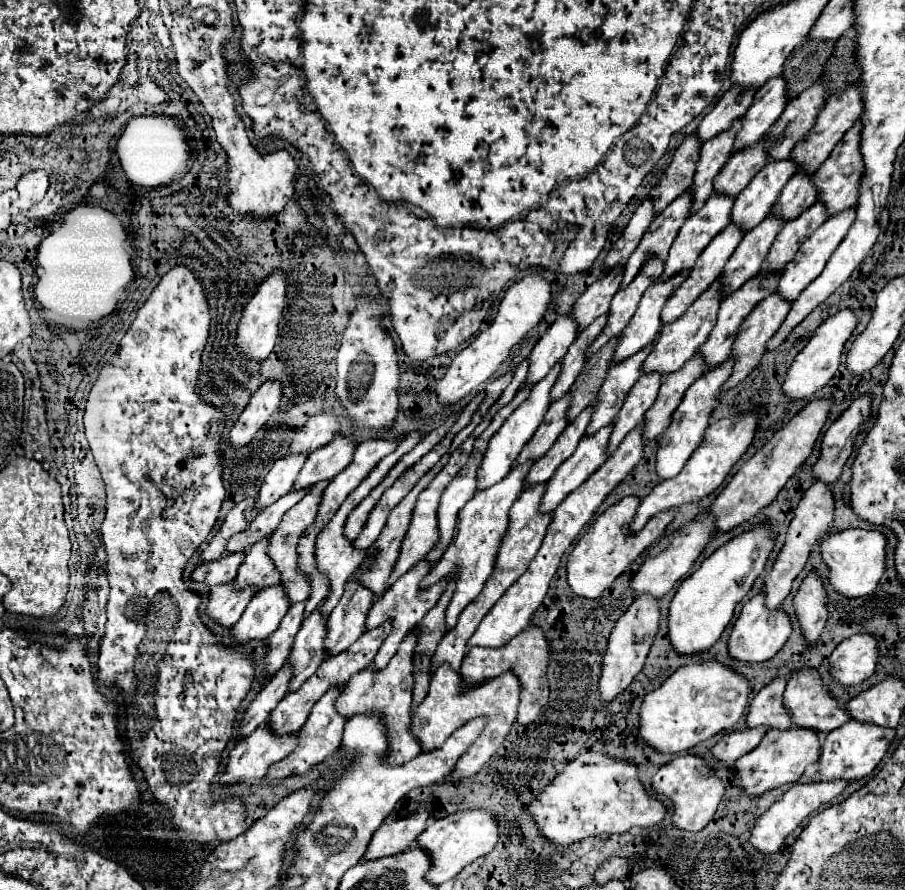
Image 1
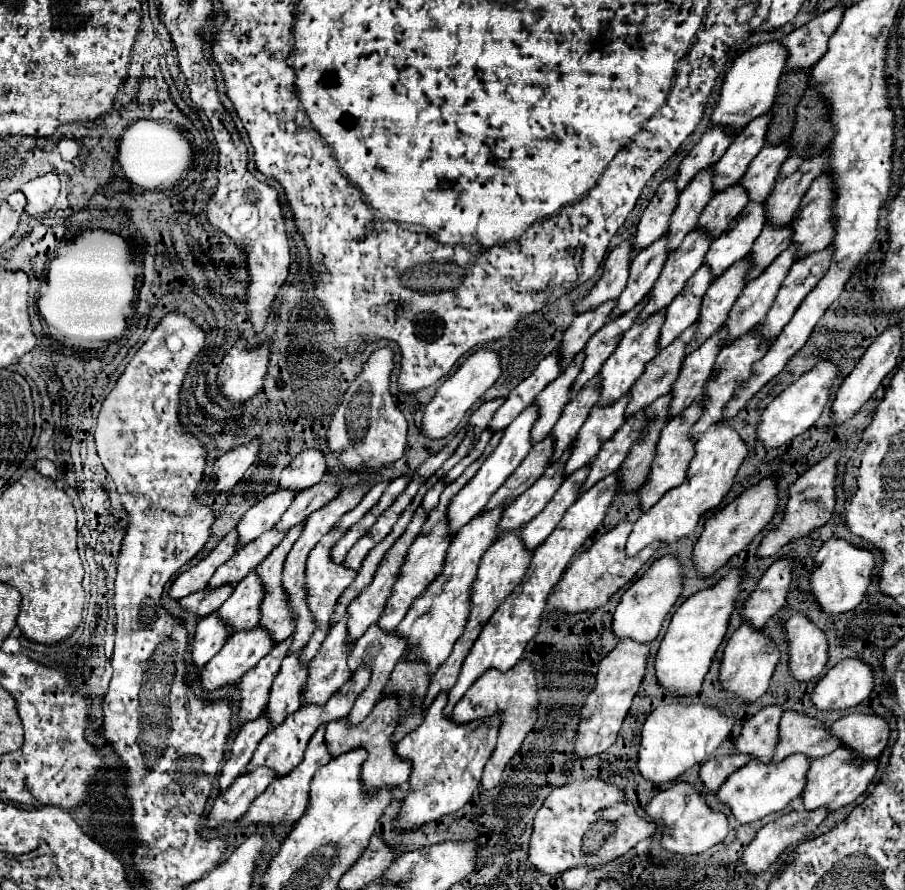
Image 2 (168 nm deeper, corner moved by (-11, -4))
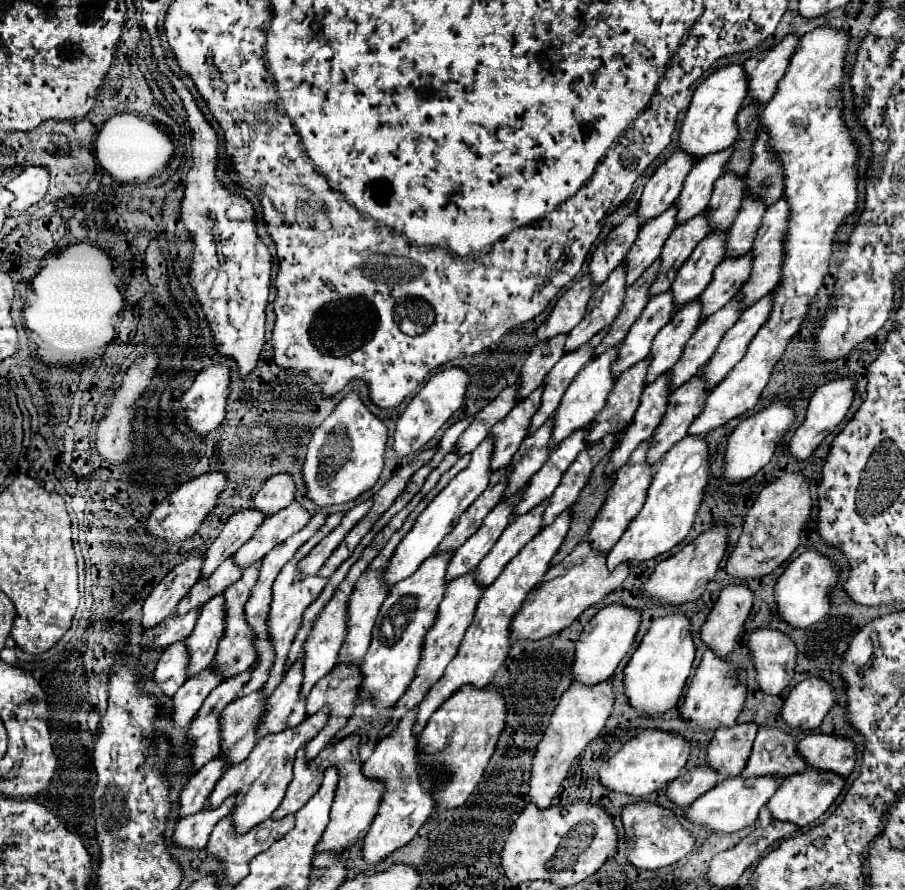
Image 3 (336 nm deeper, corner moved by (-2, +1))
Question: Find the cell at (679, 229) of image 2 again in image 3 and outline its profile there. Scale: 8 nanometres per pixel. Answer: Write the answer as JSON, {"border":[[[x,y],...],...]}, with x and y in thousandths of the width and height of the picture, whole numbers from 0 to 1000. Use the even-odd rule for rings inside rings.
{"border":[[[743,229],[736,238],[731,238],[729,243],[720,245],[716,252],[709,254],[709,261],[705,263],[698,281],[690,290],[692,299],[696,299],[696,308],[692,310],[696,312],[696,317],[705,315],[707,308],[729,288],[736,267],[743,263],[747,254],[747,240],[749,231]]]}

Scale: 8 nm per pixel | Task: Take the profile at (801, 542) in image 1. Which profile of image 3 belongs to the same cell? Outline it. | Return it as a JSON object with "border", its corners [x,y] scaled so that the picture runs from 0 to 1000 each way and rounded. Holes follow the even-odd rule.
{"border":[[[804,656],[796,665],[793,676],[773,708],[776,721],[780,721],[791,735],[807,735],[831,685],[831,679],[833,665],[827,656]]]}

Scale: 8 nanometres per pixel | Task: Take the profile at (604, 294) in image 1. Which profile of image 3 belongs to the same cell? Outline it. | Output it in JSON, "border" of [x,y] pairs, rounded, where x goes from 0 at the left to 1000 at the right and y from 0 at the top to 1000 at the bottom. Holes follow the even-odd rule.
{"border":[[[617,375],[612,380],[594,384],[588,391],[588,396],[586,396],[581,409],[577,411],[577,418],[575,418],[575,443],[572,443],[572,447],[581,447],[601,429],[603,420],[621,402],[625,380],[628,380],[628,375]]]}

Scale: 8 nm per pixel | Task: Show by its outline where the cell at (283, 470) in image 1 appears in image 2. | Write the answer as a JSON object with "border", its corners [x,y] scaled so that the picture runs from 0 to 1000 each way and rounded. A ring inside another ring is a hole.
{"border":[[[304,552],[291,558],[284,567],[280,567],[262,590],[264,615],[277,610],[282,603],[299,594],[317,574],[317,570],[324,565],[324,558],[326,558],[324,552]]]}

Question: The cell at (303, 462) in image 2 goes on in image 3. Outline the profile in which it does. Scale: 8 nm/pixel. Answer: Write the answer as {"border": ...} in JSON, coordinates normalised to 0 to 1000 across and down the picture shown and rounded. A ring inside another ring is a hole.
{"border":[[[309,530],[298,535],[287,553],[281,557],[281,571],[290,573],[292,578],[305,578],[307,573],[320,569],[325,562],[327,542],[318,530]]]}

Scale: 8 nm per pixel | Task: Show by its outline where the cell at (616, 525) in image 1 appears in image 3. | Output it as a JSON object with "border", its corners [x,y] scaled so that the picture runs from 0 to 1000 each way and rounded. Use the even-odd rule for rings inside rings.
{"border":[[[643,607],[619,634],[612,634],[601,645],[601,652],[583,667],[579,681],[566,699],[566,719],[597,719],[628,706],[650,681],[663,676],[670,667],[685,661],[694,645],[696,631],[687,631],[674,643],[670,638],[670,622],[654,616],[652,609]]]}

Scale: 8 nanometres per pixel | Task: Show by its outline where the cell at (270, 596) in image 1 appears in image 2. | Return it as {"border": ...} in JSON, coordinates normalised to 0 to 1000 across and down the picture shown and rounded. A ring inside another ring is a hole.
{"border":[[[291,704],[255,713],[246,729],[222,754],[222,772],[227,776],[238,776],[251,770],[260,770],[299,729],[299,713]]]}

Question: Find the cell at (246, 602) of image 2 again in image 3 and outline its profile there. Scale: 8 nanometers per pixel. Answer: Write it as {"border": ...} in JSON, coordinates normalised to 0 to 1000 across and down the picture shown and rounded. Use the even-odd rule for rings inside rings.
{"border":[[[248,667],[236,670],[232,676],[223,681],[223,690],[212,708],[212,712],[206,717],[206,726],[210,730],[210,748],[208,760],[217,757],[236,739],[241,724],[250,708],[250,674]]]}

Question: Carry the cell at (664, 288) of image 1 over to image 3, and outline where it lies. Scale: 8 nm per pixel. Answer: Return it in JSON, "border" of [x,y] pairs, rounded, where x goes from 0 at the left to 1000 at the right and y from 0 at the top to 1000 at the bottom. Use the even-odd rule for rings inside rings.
{"border":[[[683,389],[665,396],[663,400],[654,402],[641,418],[639,422],[634,425],[634,429],[628,434],[625,443],[621,445],[621,452],[614,461],[614,479],[612,479],[612,485],[610,485],[610,494],[608,494],[608,501],[612,503],[614,499],[619,499],[628,488],[632,488],[634,483],[656,474],[656,470],[667,461],[670,456],[670,447],[674,443],[674,438],[678,436],[678,429],[681,429],[681,422],[676,418],[676,409],[683,404]]]}

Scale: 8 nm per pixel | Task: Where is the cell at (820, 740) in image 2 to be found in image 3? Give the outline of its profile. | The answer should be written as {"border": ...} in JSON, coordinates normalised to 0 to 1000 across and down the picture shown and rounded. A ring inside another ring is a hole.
{"border":[[[842,816],[833,831],[831,849],[820,867],[820,872],[842,872],[842,870],[860,870],[873,872],[891,865],[891,854],[882,847],[880,829],[860,818],[860,816]]]}

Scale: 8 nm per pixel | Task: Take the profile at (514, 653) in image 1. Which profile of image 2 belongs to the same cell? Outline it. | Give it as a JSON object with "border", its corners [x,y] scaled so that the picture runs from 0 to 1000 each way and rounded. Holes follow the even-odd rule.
{"border":[[[576,740],[560,756],[540,752],[516,774],[516,781],[512,781],[512,785],[503,792],[503,799],[498,801],[498,810],[507,815],[520,810],[536,810],[540,806],[551,806],[551,826],[547,844],[543,846],[543,853],[538,855],[529,880],[531,889],[540,889],[551,880],[558,860],[573,844],[580,826],[589,819],[589,812],[593,808],[593,765],[591,765],[591,754],[582,740]]]}

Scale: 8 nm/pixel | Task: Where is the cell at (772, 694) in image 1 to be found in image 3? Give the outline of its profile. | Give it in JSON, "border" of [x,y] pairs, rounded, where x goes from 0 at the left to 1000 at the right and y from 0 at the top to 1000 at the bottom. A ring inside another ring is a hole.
{"border":[[[824,811],[824,813],[811,813],[807,816],[798,816],[791,820],[785,838],[782,838],[782,856],[789,865],[793,865],[798,870],[798,874],[802,872],[811,872],[818,870],[824,863],[824,854],[829,852],[829,843],[831,843],[831,834],[835,829],[838,822],[838,813],[833,811]]]}

